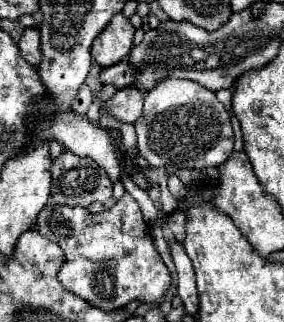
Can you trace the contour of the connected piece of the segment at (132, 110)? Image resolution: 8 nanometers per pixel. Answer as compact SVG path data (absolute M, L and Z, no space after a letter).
M122 88L110 100L106 100L102 108L106 108L120 122L134 124L142 116L142 104L144 104L144 94L140 90Z

